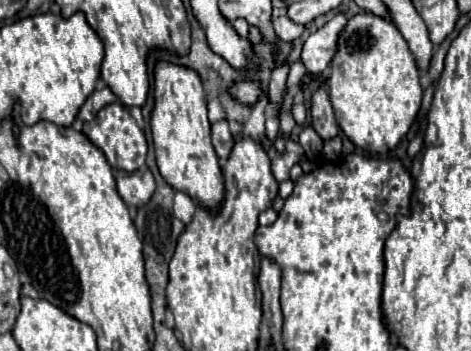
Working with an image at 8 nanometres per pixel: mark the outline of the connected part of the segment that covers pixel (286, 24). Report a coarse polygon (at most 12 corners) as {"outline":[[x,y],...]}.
{"outline":[[290,17],[274,19],[282,41],[294,41],[304,33],[304,25]]}

